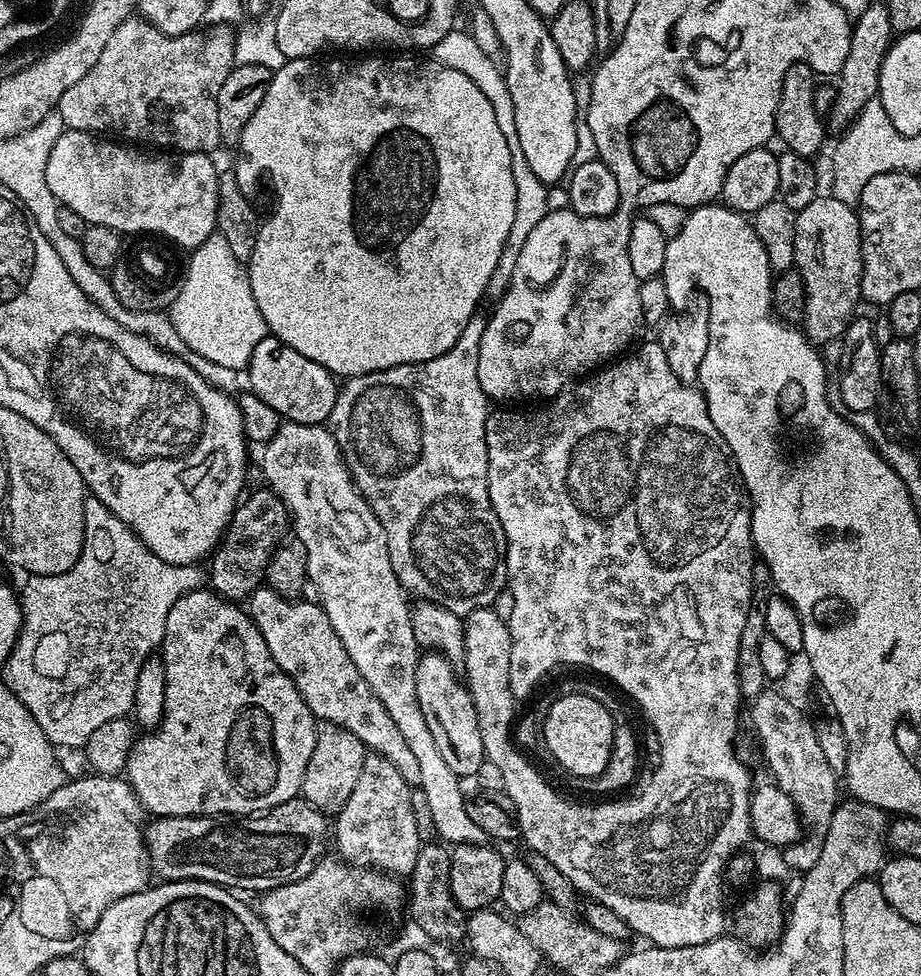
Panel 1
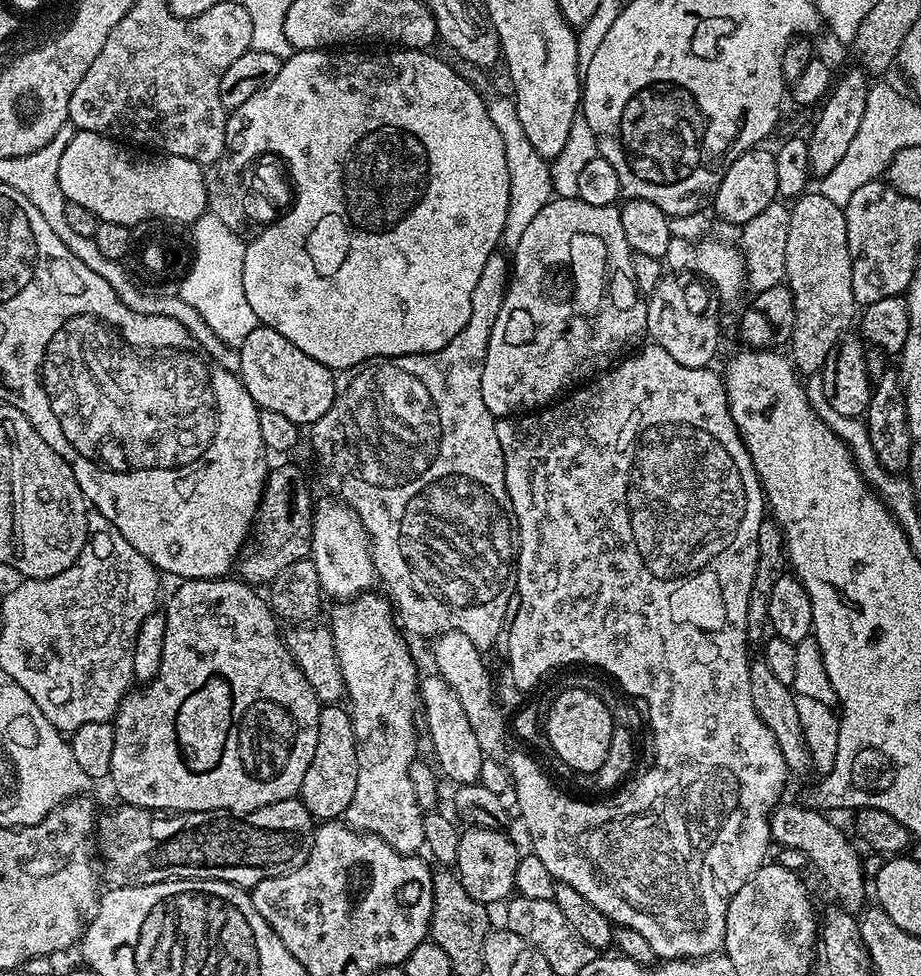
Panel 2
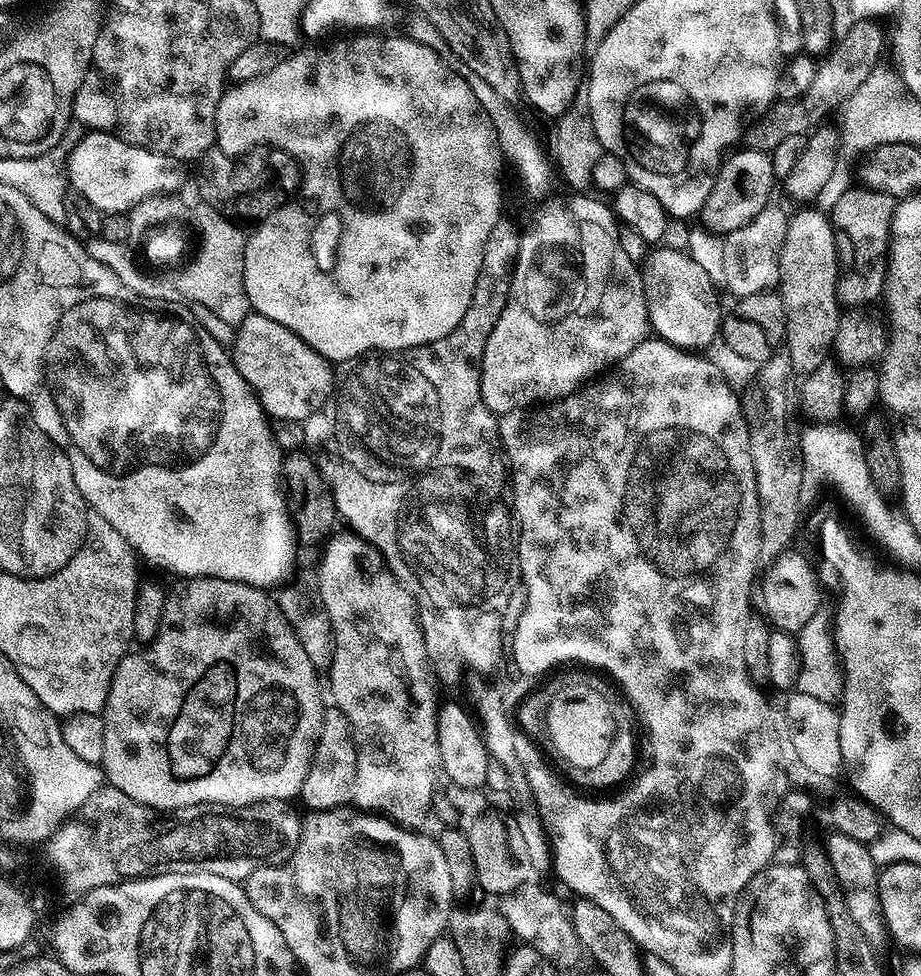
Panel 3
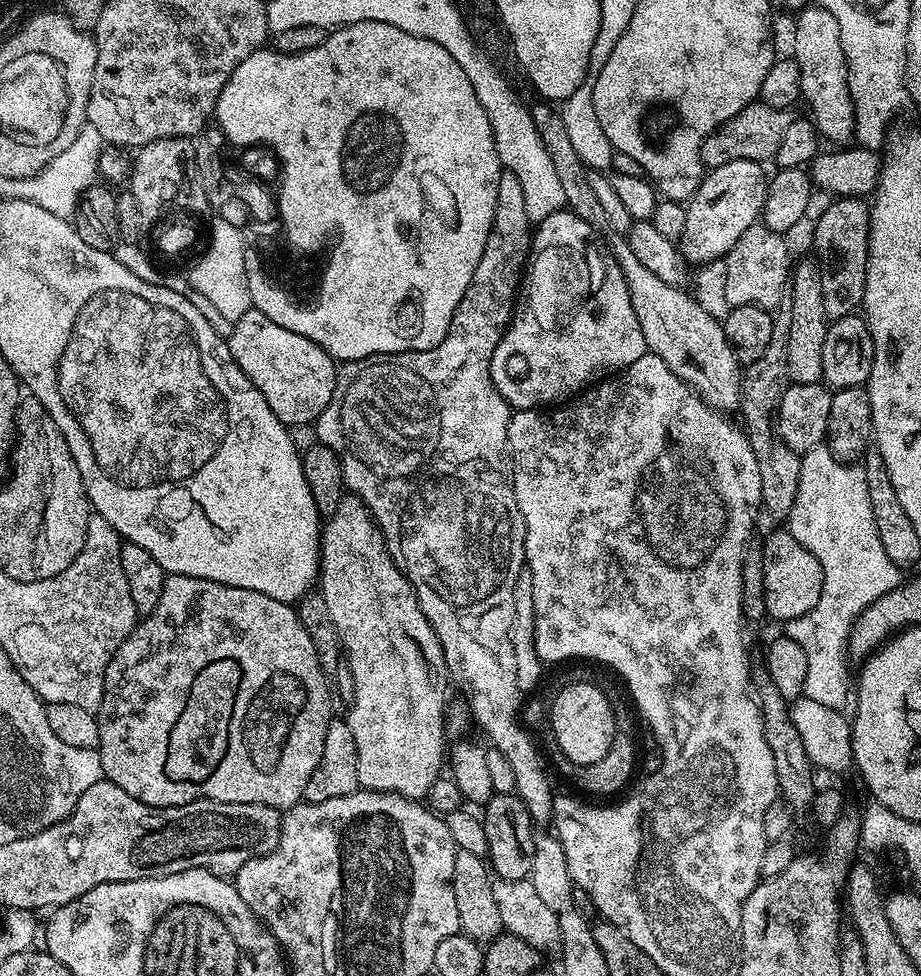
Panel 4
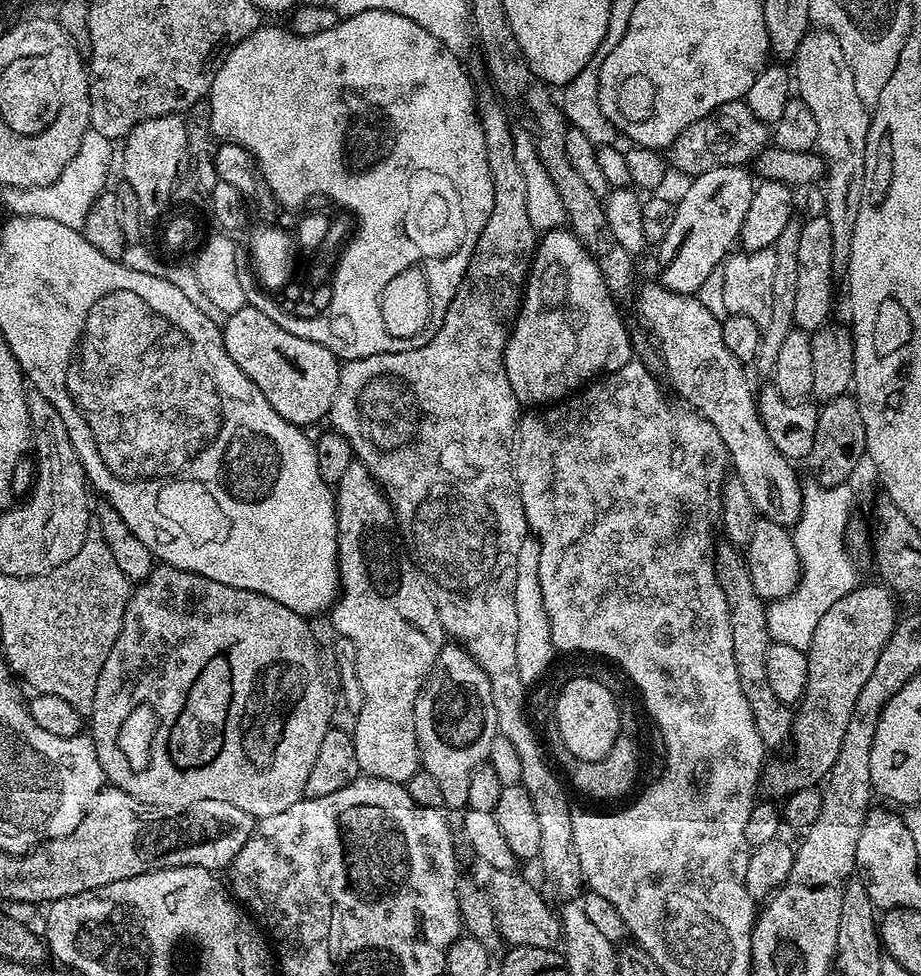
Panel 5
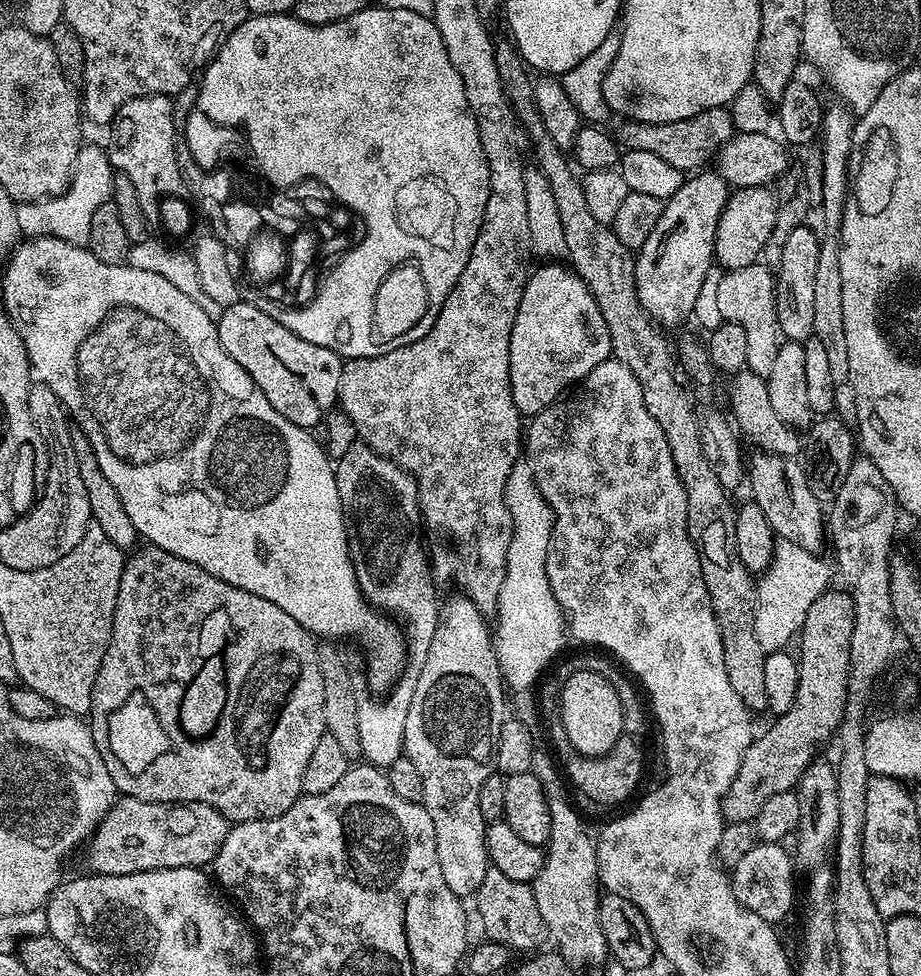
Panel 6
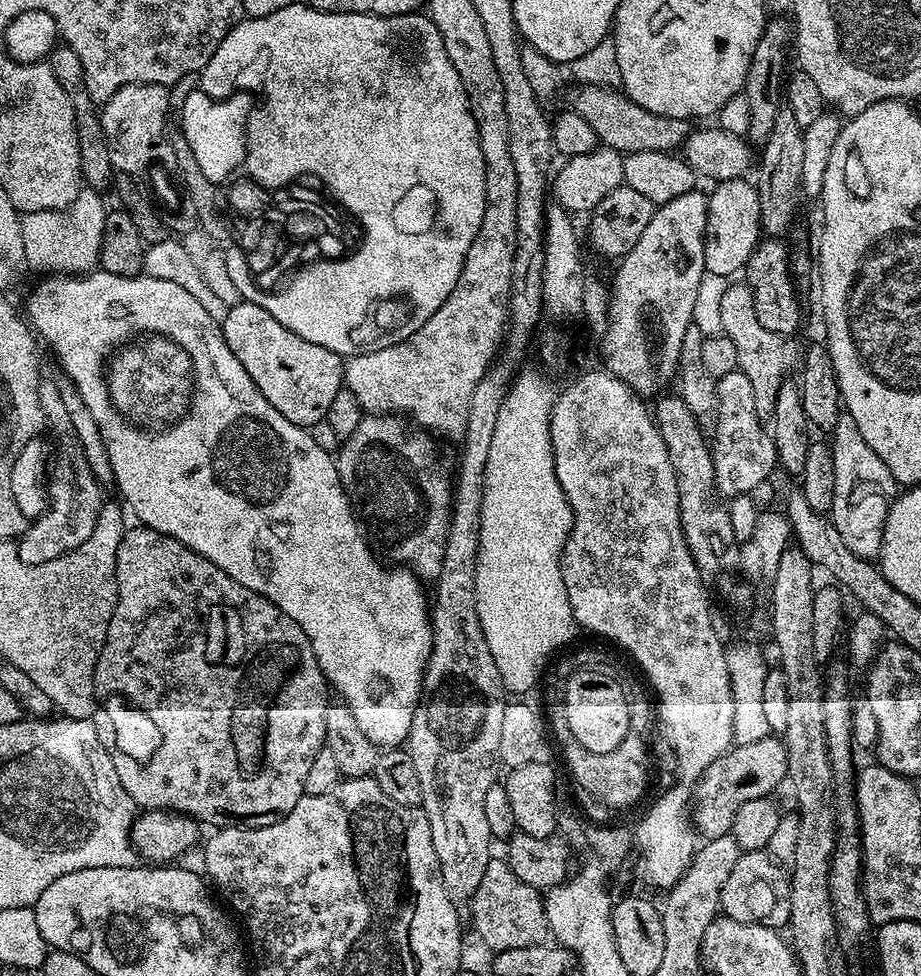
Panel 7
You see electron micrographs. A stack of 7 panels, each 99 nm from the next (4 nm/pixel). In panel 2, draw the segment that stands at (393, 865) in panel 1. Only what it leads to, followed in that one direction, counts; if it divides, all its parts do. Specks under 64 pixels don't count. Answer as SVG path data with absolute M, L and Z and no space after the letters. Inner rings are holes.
M361 594L347 602L337 603L330 621L332 637L336 643L337 662L340 664L344 683L346 707L352 718L358 750L358 786L354 786L354 798L350 798L350 806L344 811L343 819L348 827L357 832L374 834L385 840L394 850L416 854L425 847L425 813L415 797L414 783L410 778L410 766L418 758L416 724L418 728L418 713L422 708L418 691L421 677L416 676L416 660L412 657L407 642L403 640L405 637L398 627L393 605L383 595L372 595Z

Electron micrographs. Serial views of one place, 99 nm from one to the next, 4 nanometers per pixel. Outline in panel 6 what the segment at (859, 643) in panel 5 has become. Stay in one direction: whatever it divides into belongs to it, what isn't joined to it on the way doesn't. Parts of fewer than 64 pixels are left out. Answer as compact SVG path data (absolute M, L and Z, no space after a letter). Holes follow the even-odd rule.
M829 590L822 593L806 610L806 622L799 630L798 645L798 694L794 694L794 706L776 720L764 733L757 735L752 744L744 752L742 766L738 766L738 774L734 782L730 782L730 790L724 795L720 807L725 821L731 823L746 823L755 821L758 810L766 802L766 798L774 798L774 794L791 792L800 783L802 774L817 759L816 747L837 735L846 710L848 697L848 675L850 674L850 634L854 634L854 602L847 590Z

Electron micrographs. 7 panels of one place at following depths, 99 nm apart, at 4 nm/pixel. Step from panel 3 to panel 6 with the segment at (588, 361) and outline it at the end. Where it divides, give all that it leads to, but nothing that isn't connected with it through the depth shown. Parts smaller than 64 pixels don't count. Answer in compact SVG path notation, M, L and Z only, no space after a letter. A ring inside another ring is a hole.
M544 262L541 265L528 277L510 334L510 390L514 406L524 418L538 415L543 408L559 400L569 389L584 380L586 374L594 370L594 366L606 362L612 356L606 318L602 318L602 310L598 310L598 302L594 302L594 294L586 282L563 263Z

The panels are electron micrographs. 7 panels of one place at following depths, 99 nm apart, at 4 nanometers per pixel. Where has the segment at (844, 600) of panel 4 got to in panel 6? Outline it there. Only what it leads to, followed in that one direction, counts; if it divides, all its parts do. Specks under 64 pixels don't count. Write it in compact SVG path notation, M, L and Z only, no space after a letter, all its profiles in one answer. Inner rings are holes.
M777 539L770 566L756 580L754 634L765 654L785 651L788 643L797 639L800 628L806 622L806 610L814 606L822 593L829 591L831 584L828 583L832 576L834 580L834 568L822 557L810 550L802 550L802 546L794 546L794 542Z

